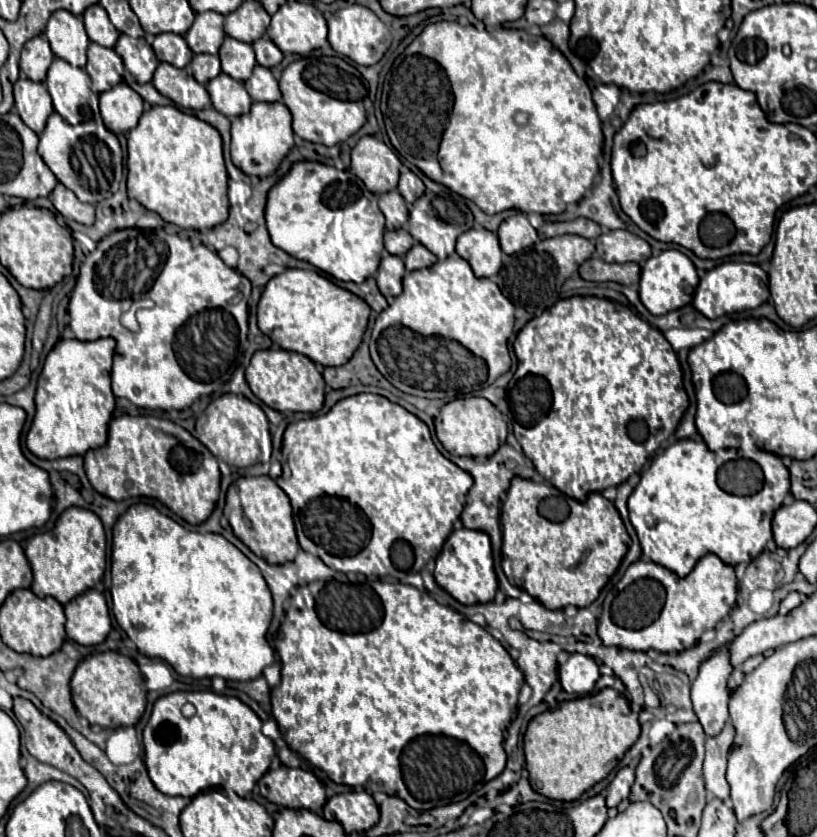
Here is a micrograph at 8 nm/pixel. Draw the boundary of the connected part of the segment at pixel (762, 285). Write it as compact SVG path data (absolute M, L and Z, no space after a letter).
M724 262L712 268L698 284L694 294L694 306L706 318L720 318L724 314L742 312L750 308L758 308L768 300L768 274L758 264L746 262Z

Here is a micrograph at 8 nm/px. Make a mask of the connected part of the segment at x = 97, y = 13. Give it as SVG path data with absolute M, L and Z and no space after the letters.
M92 4L90 8L86 8L86 12L82 14L88 38L96 44L114 48L120 32L114 28L114 24L108 20L106 10L100 4Z

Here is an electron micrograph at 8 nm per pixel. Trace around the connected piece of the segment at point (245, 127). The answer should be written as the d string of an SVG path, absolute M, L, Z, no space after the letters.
M254 102L248 114L236 116L231 120L230 153L236 168L248 176L270 176L276 172L280 160L294 146L290 110L282 102Z

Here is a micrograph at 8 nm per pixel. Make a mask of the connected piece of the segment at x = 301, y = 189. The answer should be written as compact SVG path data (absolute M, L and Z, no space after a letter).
M296 162L284 178L280 178L268 192L266 202L266 228L274 246L286 254L310 262L342 282L356 282L370 278L380 264L384 250L384 216L380 212L376 196L364 186L364 182L350 170L338 170L320 162Z

